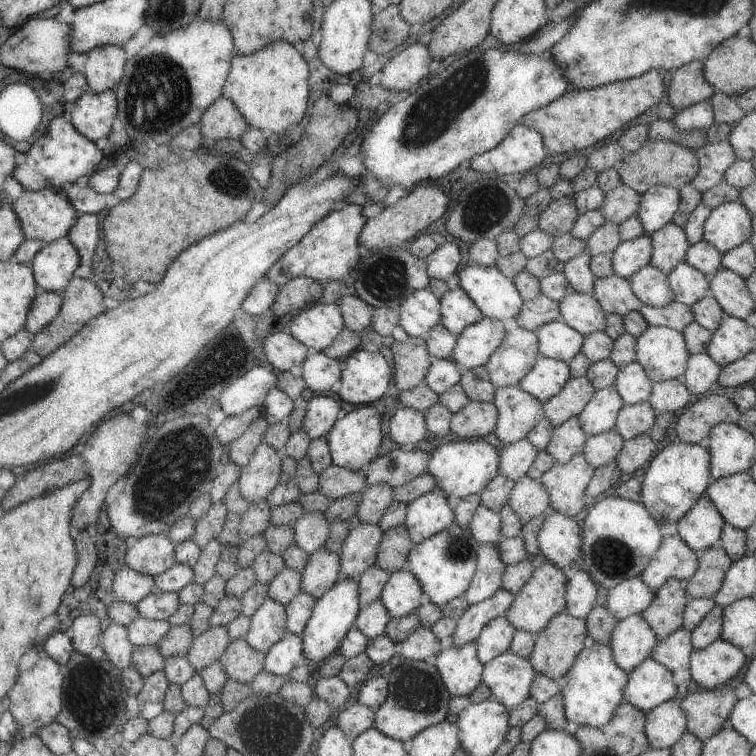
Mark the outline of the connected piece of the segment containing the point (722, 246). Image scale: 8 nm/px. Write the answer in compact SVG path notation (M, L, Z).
M729 201L710 209L702 226L702 240L722 255L748 240L750 212L739 202Z

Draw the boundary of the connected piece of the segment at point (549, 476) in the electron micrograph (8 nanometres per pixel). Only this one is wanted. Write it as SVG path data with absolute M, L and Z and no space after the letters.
M581 453L574 454L567 462L554 462L538 478L548 494L549 510L570 517L579 514L585 508L584 488L593 471Z

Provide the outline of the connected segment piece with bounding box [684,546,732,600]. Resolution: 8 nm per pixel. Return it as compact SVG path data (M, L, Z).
M713 546L706 548L698 558L695 572L685 583L685 594L689 600L711 599L731 565L731 559L724 550Z

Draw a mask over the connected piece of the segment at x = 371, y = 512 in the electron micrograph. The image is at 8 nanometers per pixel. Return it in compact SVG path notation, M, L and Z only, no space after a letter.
M377 483L361 491L354 515L359 523L376 524L391 503L392 488Z

